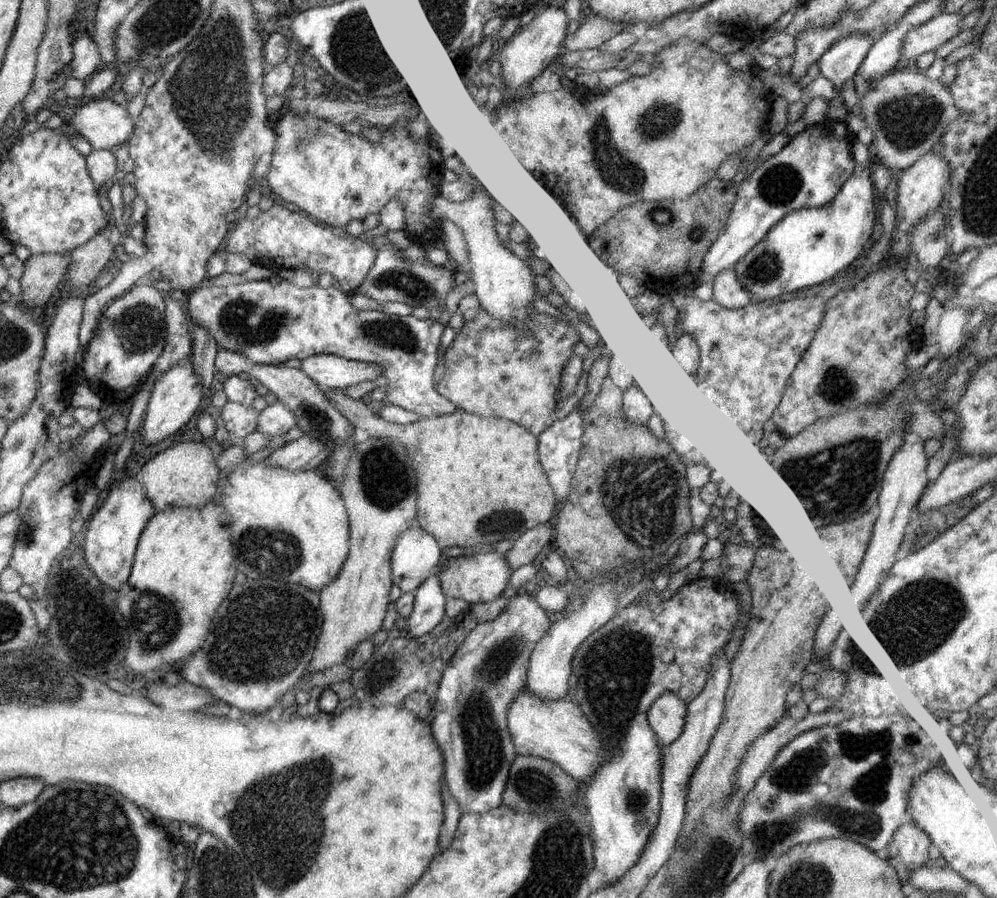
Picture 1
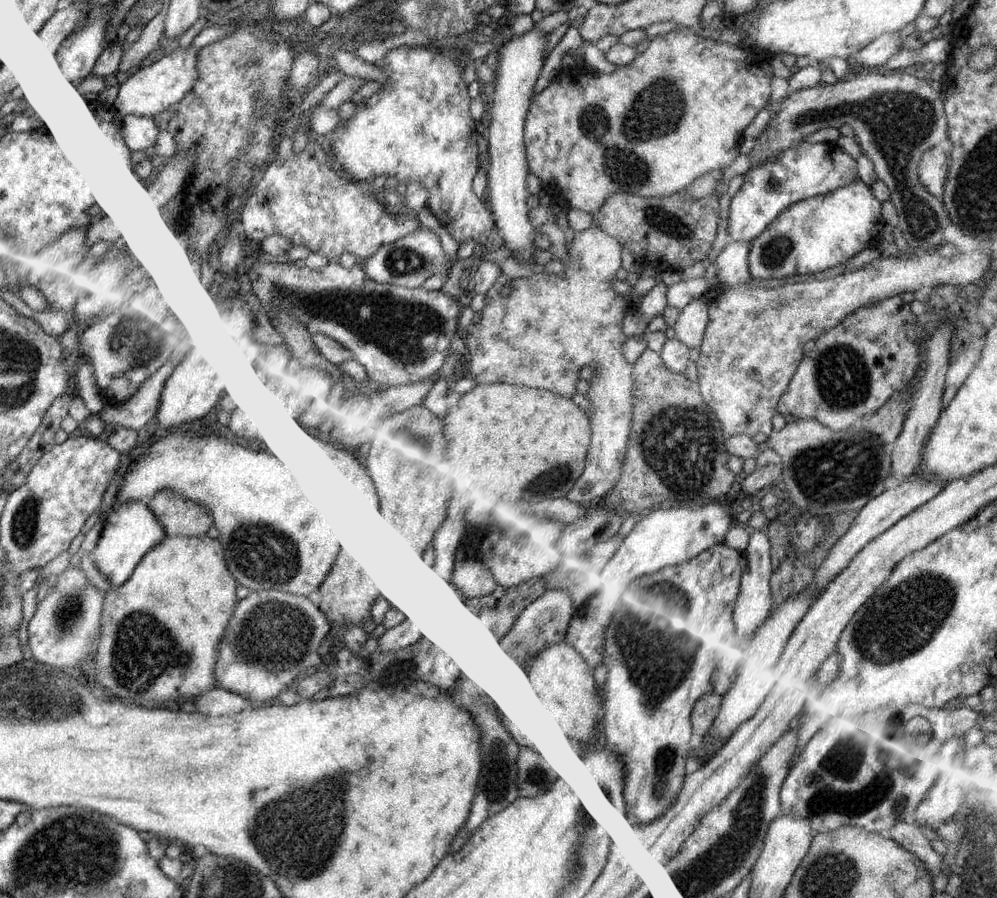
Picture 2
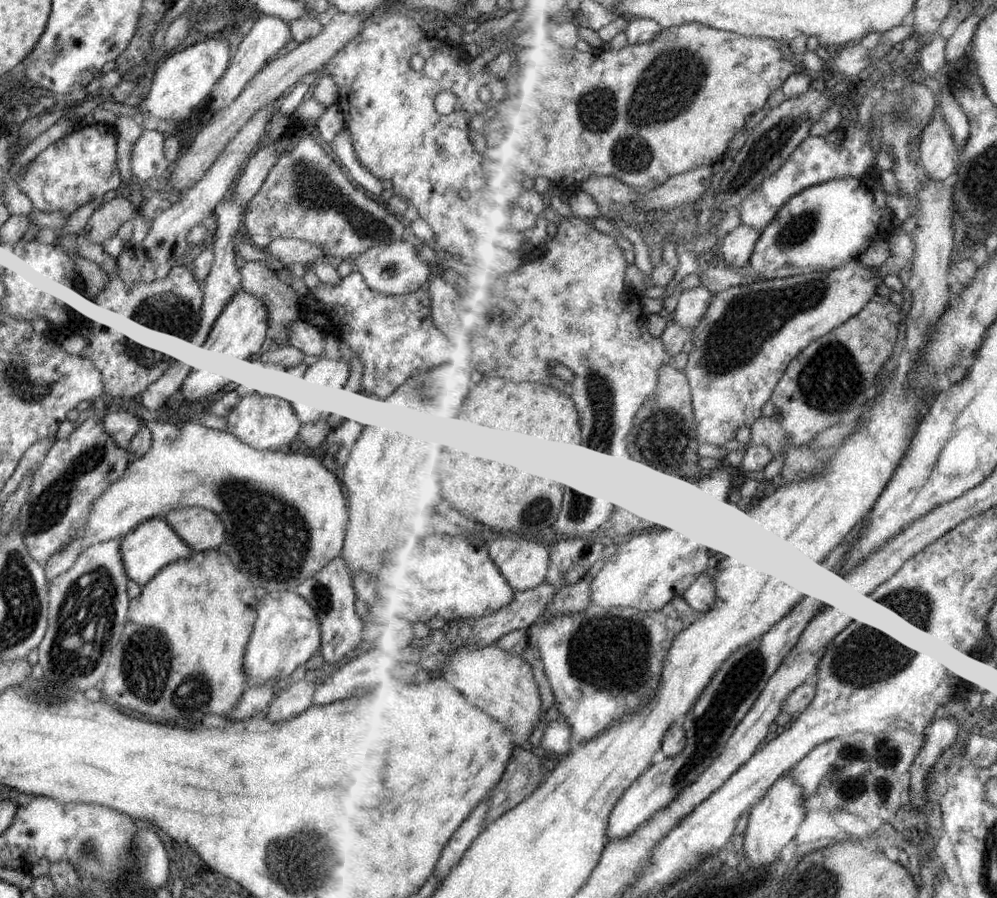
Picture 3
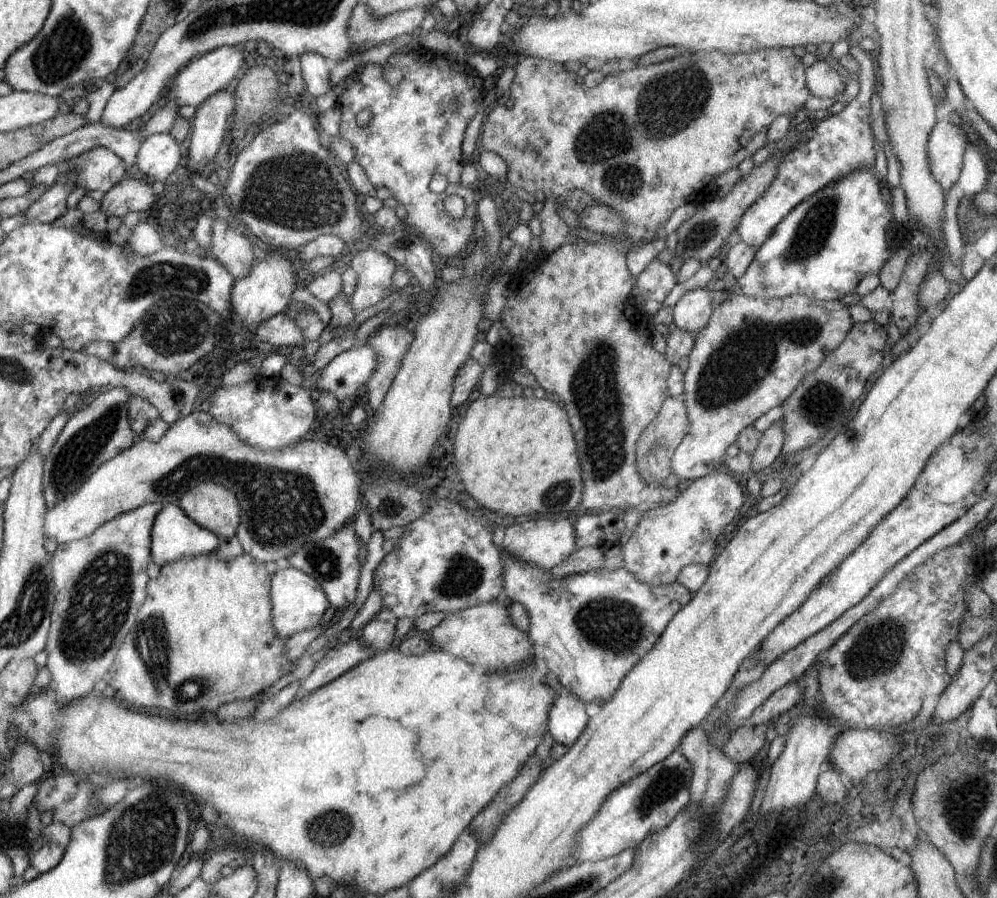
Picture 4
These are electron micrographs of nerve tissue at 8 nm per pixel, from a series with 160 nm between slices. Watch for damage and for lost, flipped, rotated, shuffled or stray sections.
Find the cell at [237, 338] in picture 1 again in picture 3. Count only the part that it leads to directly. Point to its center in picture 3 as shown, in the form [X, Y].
[395, 336]

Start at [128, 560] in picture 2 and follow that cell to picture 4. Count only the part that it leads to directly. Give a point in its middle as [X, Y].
[176, 536]

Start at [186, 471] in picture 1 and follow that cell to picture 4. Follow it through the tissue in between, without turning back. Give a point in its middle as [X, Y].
[211, 506]

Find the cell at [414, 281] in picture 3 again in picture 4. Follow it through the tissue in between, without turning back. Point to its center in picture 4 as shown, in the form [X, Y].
[376, 271]

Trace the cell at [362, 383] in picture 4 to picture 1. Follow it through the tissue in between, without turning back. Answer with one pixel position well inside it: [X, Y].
[275, 420]

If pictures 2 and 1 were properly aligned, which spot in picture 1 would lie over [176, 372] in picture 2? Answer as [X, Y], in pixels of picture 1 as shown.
[172, 367]

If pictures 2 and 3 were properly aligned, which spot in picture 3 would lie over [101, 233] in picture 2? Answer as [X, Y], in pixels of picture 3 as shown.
[125, 223]

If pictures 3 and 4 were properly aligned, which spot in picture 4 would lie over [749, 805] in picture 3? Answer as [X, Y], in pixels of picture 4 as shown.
[754, 797]

